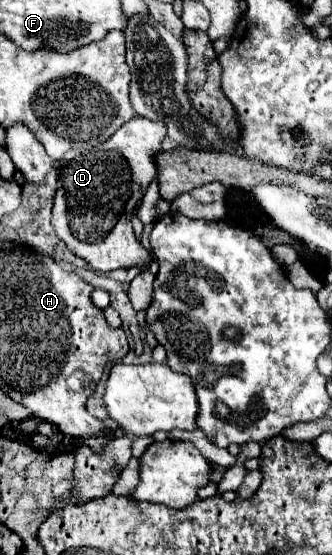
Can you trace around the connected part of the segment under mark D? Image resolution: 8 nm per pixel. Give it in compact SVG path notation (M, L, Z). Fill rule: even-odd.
M135 115L103 145L87 151L71 149L59 161L59 189L53 205L53 227L61 241L95 271L147 267L153 253L147 251L133 235L131 215L143 199L147 185L157 177L155 153L161 153L167 125Z

